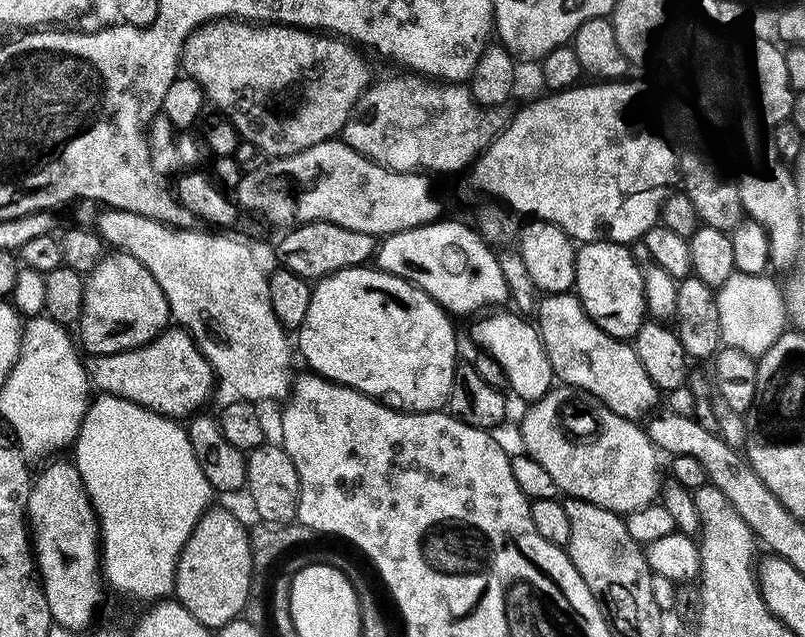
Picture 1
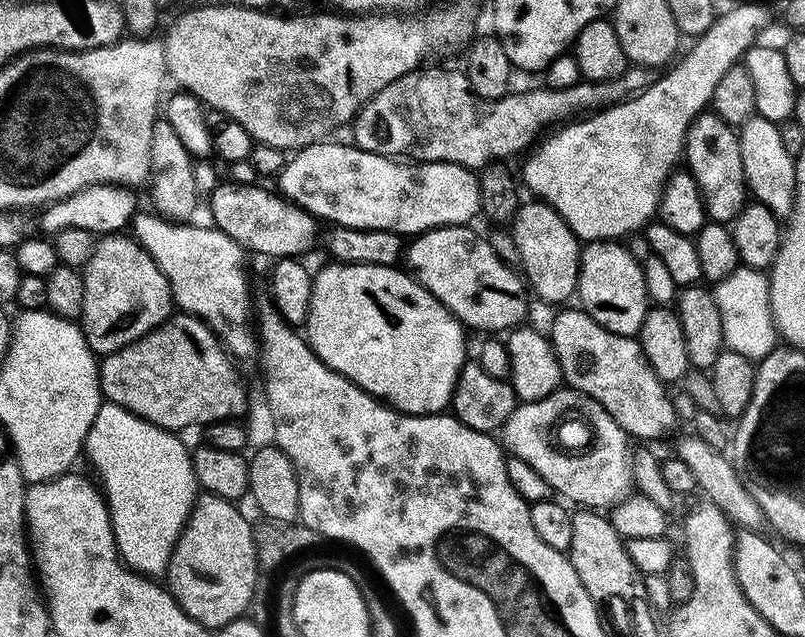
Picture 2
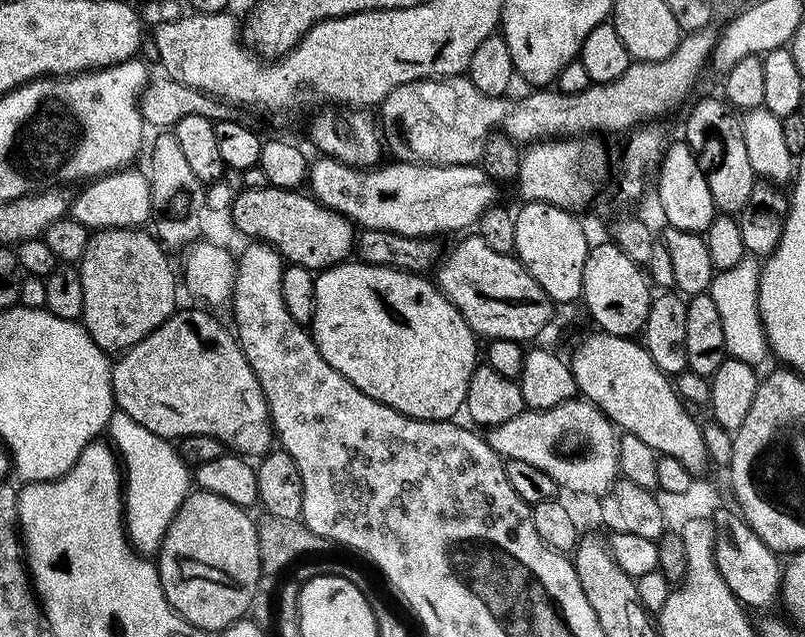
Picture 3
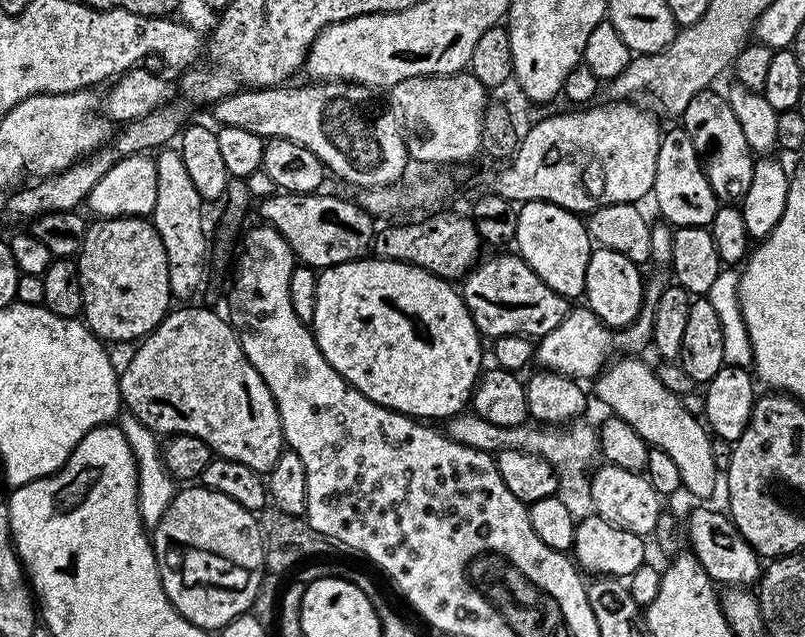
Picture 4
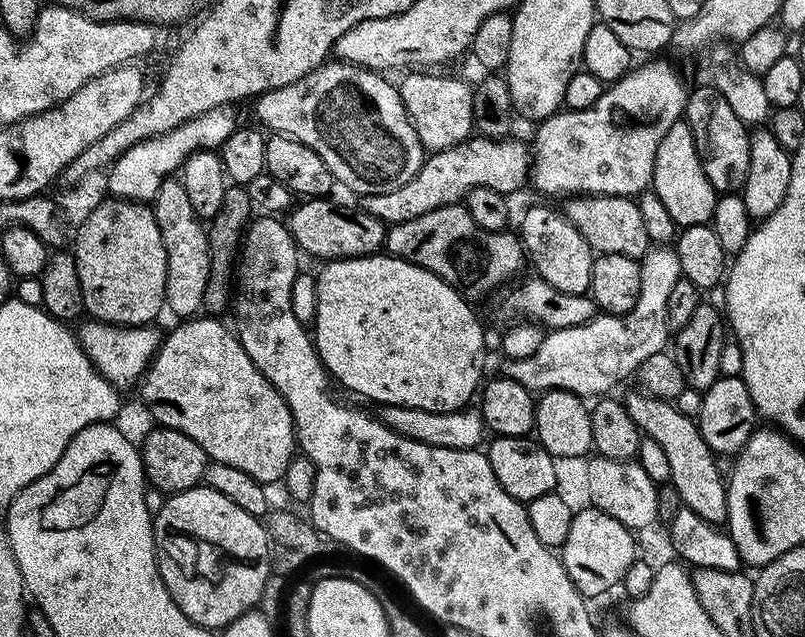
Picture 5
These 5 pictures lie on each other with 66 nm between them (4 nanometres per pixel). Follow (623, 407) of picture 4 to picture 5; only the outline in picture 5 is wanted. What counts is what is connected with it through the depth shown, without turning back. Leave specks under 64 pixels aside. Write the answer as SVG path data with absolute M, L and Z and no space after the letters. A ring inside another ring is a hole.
M635 390L626 396L630 418L639 426L643 435L654 438L670 461L670 484L680 495L683 507L694 510L698 518L720 526L728 518L728 490L725 477L718 474L715 455L700 433L700 425L687 412L677 410L675 403L659 400L643 390Z

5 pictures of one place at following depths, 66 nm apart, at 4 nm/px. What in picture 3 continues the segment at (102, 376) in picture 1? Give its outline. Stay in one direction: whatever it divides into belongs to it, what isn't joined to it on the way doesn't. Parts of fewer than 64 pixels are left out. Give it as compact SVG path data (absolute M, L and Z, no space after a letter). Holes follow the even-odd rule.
M181 307L132 348L116 358L111 372L112 398L115 407L164 440L180 440L186 436L212 436L235 453L259 458L274 442L268 404L261 384L246 362L244 351L235 335L211 316L203 307Z

